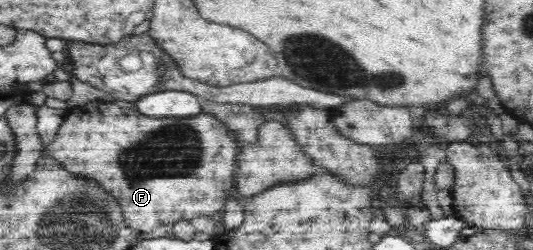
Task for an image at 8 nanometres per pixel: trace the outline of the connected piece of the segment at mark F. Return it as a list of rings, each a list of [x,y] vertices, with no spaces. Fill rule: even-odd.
[[[110,98],[107,101],[91,100],[82,106],[70,107],[69,113],[65,121],[60,125],[56,136],[44,146],[43,154],[54,161],[57,161],[63,169],[69,171],[75,177],[84,179],[89,178],[99,187],[103,188],[107,194],[111,194],[117,204],[119,204],[119,211],[123,217],[123,223],[127,228],[139,231],[140,233],[148,232],[160,224],[172,226],[179,221],[190,221],[197,216],[212,216],[219,210],[226,206],[229,200],[229,192],[233,188],[234,168],[235,168],[235,148],[240,144],[238,139],[233,137],[232,133],[228,131],[223,122],[220,122],[215,116],[209,113],[201,113],[192,116],[145,116],[141,114],[132,103],[118,102],[116,99]]]

